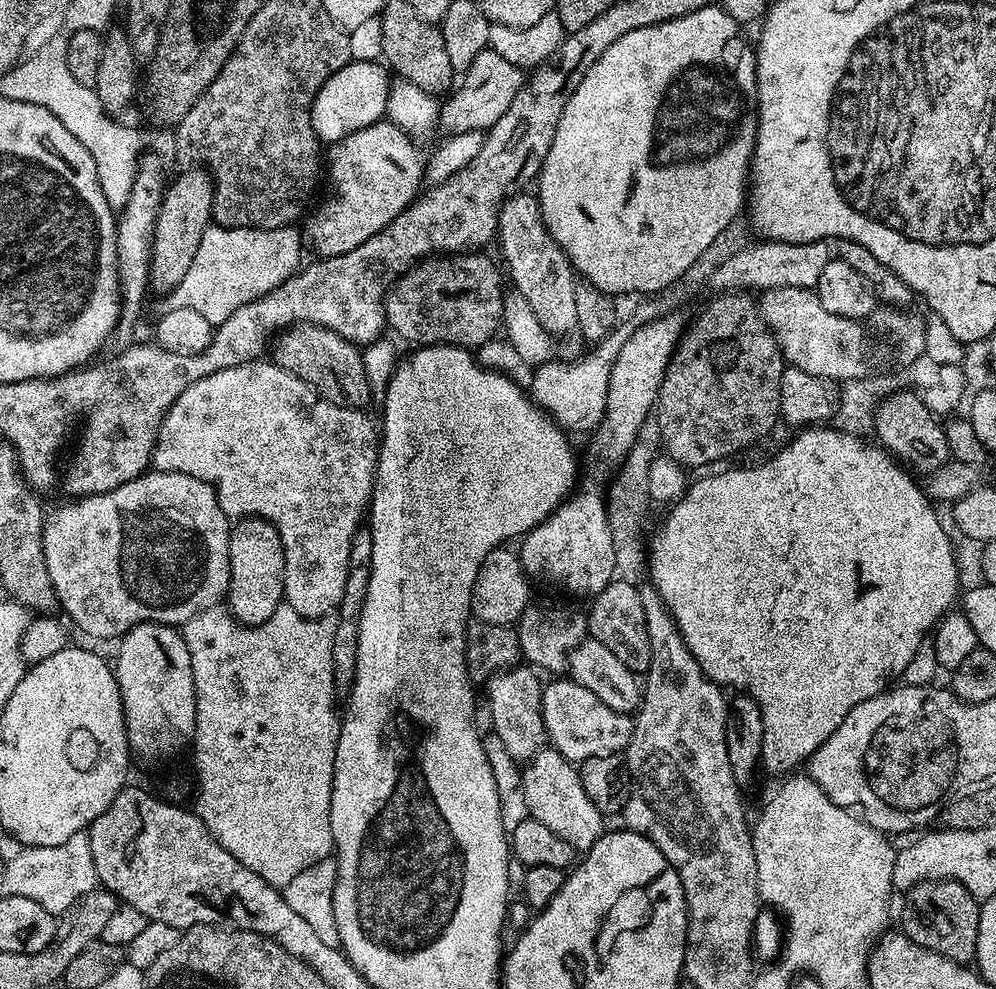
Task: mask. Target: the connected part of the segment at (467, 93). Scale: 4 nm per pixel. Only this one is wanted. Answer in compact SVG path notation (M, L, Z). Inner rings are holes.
M491 50L480 52L478 58L474 58L474 62L470 62L468 71L463 73L461 80L464 81L461 82L460 89L458 89L458 84L455 91L447 97L449 100L441 103L440 115L444 118L449 116L452 119L453 126L458 130L457 133L483 133L492 128L494 122L498 122L498 118L502 118L502 114L506 114L506 110L510 110L510 102L514 102L525 79L526 72L521 65L508 62L498 52Z

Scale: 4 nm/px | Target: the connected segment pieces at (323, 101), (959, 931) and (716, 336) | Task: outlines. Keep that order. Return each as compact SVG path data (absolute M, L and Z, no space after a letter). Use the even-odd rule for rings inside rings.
M375 59L352 60L346 66L342 66L342 70L330 74L330 78L326 78L322 90L318 90L318 94L314 98L312 125L316 137L325 145L331 146L336 141L346 138L366 126L381 123L387 110L390 89L388 76L390 77L389 69Z
M937 880L915 884L906 893L908 901L900 916L899 927L915 944L934 950L956 964L971 965L976 958L978 946L978 918L980 904L956 880Z
M729 294L717 295L715 299L699 313L692 329L679 337L654 407L654 424L656 420L660 427L663 451L688 470L724 460L758 443L781 419L780 387L786 361L768 323L757 320L748 300L733 299Z

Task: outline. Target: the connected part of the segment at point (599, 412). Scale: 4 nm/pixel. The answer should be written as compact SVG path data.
M612 330L603 337L604 340L593 352L585 354L581 360L572 360L567 364L564 360L553 358L539 365L536 372L531 373L532 389L530 395L561 428L569 433L588 432L599 427L600 417L609 411L606 406L606 394L608 393L608 379L610 370L616 362L618 350L626 341L625 333Z

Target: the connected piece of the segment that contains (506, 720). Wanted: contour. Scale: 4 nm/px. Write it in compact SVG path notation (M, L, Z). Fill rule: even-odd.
M513 666L503 672L497 672L495 676L487 681L488 687L488 712L492 715L492 728L496 731L494 734L496 740L501 740L506 745L506 750L517 762L527 762L545 747L546 735L544 730L543 714L540 712L540 699L542 681L535 676L537 673L531 667Z

